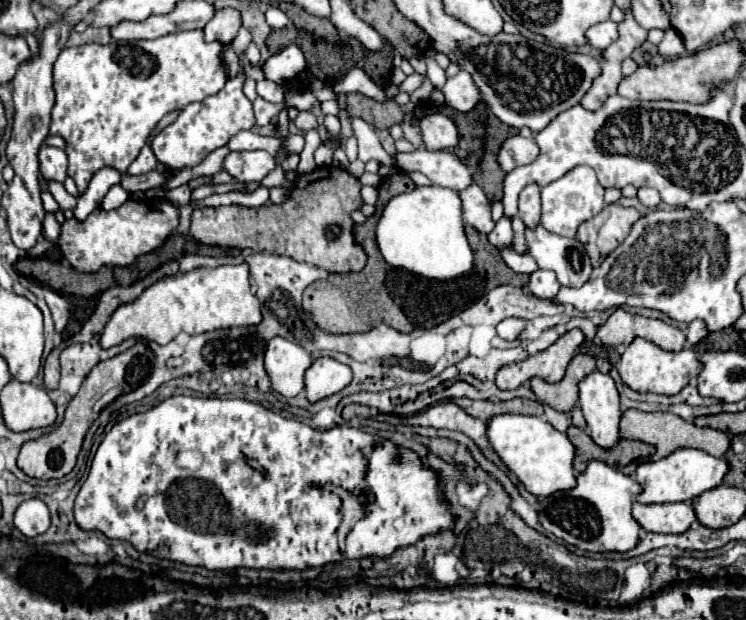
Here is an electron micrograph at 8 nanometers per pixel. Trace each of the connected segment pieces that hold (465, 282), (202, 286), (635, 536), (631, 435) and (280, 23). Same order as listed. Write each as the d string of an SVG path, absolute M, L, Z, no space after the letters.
M398 171L392 177L384 177L382 183L378 185L378 203L376 203L376 213L366 219L364 225L354 227L356 241L364 247L368 253L368 263L360 273L346 273L346 275L330 275L328 279L314 281L312 285L306 287L304 291L304 301L302 307L320 325L320 329L328 333L360 333L368 331L380 323L386 323L402 333L408 333L416 327L436 327L442 321L458 315L460 311L468 309L474 305L484 293L498 285L514 285L514 287L524 287L528 285L528 275L514 273L500 257L500 251L488 243L484 235L474 231L472 239L472 251L476 253L476 267L456 279L450 281L434 281L420 277L416 273L410 273L406 269L396 269L384 261L384 257L378 251L376 245L376 225L380 219L380 213L384 205L404 193L406 187L406 175L404 171Z
M248 263L220 265L214 269L200 267L188 273L164 277L150 285L148 289L144 289L142 295L136 297L134 301L120 305L106 323L100 337L100 345L108 349L128 337L144 337L148 341L166 345L180 331L198 335L214 329L258 325L260 321L262 321L260 301L250 291Z
M592 459L588 461L586 471L576 477L574 489L538 497L538 521L548 533L584 551L630 551L640 539L640 525L630 513L638 493L640 485L636 485L634 477L628 477L614 467Z
M626 409L622 413L620 419L620 439L636 439L636 441L644 441L648 445L656 447L656 453L652 455L654 461L658 461L660 457L668 457L668 453L680 449L680 447L692 447L692 449L702 449L714 457L724 457L724 453L730 447L730 437L724 431L712 429L712 427L696 427L694 423L684 421L682 417L674 415L674 413L644 413L638 409Z
M270 7L270 9L266 11L266 21L268 21L268 25L270 25L272 29L284 29L284 27L290 23L288 15L286 15L282 9L278 9L278 7Z

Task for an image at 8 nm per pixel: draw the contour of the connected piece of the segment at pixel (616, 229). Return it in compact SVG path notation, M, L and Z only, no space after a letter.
M620 203L606 205L596 217L584 221L576 239L584 243L592 259L592 267L598 267L630 233L632 225L640 219L634 207L622 207Z

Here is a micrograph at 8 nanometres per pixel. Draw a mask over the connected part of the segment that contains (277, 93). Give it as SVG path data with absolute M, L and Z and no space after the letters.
M258 81L256 83L256 93L266 99L268 103L280 103L284 99L284 91L278 83L272 83L272 81Z

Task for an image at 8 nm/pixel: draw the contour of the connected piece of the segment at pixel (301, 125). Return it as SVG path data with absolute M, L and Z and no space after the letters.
M300 113L300 115L296 117L294 125L296 125L298 129L302 129L302 131L310 131L310 129L316 129L316 127L318 127L316 119L314 119L310 113Z

